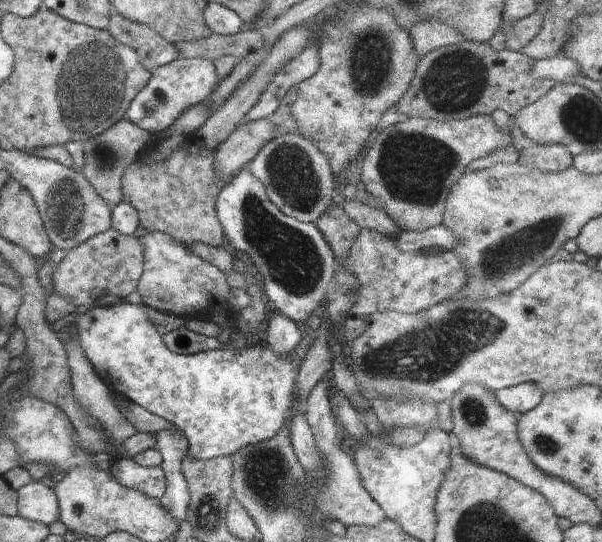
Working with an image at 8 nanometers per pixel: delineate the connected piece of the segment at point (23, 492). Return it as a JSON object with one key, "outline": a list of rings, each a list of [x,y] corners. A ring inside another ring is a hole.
{"outline":[[[31,482],[16,491],[19,494],[18,516],[51,525],[60,519],[60,503],[51,484]]]}

